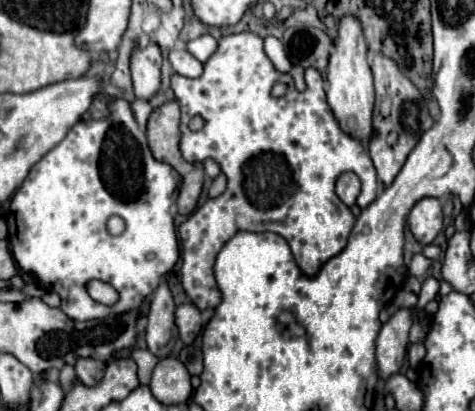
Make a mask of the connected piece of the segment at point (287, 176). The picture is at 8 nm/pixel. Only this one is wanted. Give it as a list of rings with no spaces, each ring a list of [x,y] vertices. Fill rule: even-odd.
[[[249,31],[237,33],[237,35],[221,37],[221,39],[219,39],[217,51],[215,51],[215,53],[209,57],[209,61],[205,63],[205,73],[203,73],[201,77],[197,77],[197,79],[187,79],[187,77],[181,77],[181,75],[173,75],[173,77],[171,77],[171,89],[173,89],[173,93],[175,93],[175,99],[177,99],[179,107],[181,107],[181,141],[179,141],[179,149],[181,149],[181,153],[183,153],[183,159],[189,161],[189,163],[193,163],[193,161],[195,161],[195,163],[203,163],[205,159],[213,159],[215,163],[219,163],[221,171],[223,171],[225,177],[227,177],[227,189],[225,189],[225,193],[214,199],[209,198],[209,201],[205,201],[205,203],[197,209],[197,213],[193,213],[193,215],[179,227],[179,239],[181,239],[181,285],[183,285],[183,289],[185,289],[189,301],[191,301],[205,317],[209,317],[209,315],[213,313],[213,309],[215,309],[215,307],[219,305],[219,301],[221,301],[221,293],[219,293],[219,289],[217,289],[217,285],[215,285],[215,277],[213,277],[213,263],[215,263],[215,257],[217,257],[217,253],[221,251],[221,247],[237,233],[237,229],[243,229],[243,231],[273,231],[273,233],[279,233],[281,237],[287,239],[287,243],[289,243],[289,247],[291,247],[291,251],[293,251],[293,255],[295,255],[295,261],[297,261],[297,265],[301,267],[301,271],[303,271],[305,275],[315,275],[315,273],[321,269],[321,265],[323,265],[325,261],[329,261],[333,255],[337,255],[337,253],[347,245],[349,233],[351,233],[353,223],[355,223],[355,217],[353,217],[351,209],[349,209],[341,199],[337,199],[337,193],[335,193],[335,181],[337,181],[337,177],[343,175],[345,171],[353,171],[359,177],[362,187],[356,204],[361,209],[366,208],[377,197],[378,193],[375,192],[377,187],[377,173],[375,167],[373,167],[373,161],[369,159],[369,153],[363,149],[363,145],[361,145],[359,141],[351,139],[347,133],[341,131],[339,123],[335,121],[335,117],[333,117],[333,113],[331,113],[331,109],[329,109],[329,105],[327,105],[323,81],[319,81],[319,77],[321,77],[321,73],[319,73],[317,69],[307,69],[307,71],[305,71],[307,89],[305,89],[305,91],[297,91],[295,85],[293,85],[291,75],[289,75],[289,73],[277,71],[275,65],[271,63],[271,59],[265,55],[265,51],[263,51],[263,39],[261,39],[259,35],[255,35],[255,33],[249,33]],[[277,81],[283,81],[283,83],[289,85],[289,91],[287,91],[283,97],[279,97],[279,99],[271,97],[271,87],[273,87]],[[195,115],[201,115],[201,117],[207,121],[205,127],[199,129],[199,131],[191,131],[191,129],[189,129],[189,121],[191,121]]]

